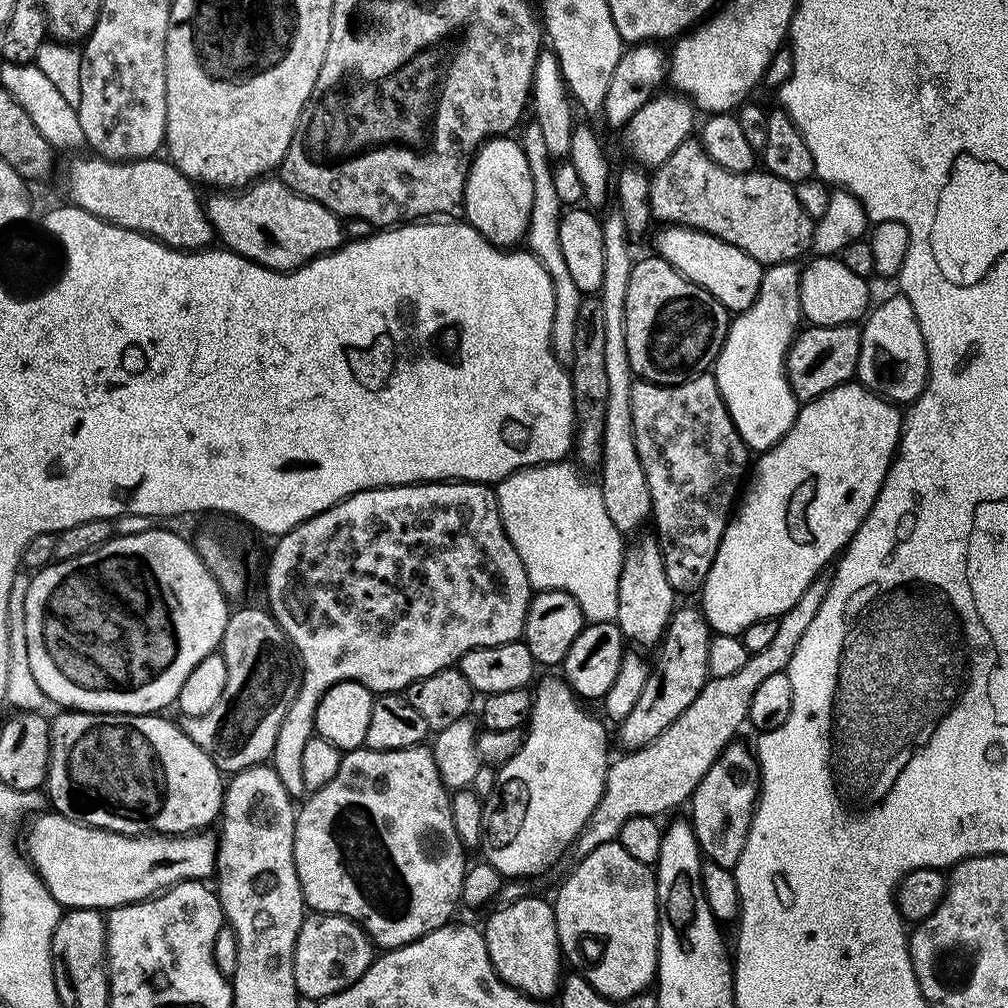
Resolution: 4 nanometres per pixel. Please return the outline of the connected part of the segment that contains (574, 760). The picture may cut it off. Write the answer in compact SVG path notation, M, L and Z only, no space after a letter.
M548 676L540 685L535 685L532 714L528 717L522 746L518 754L514 754L514 758L499 765L494 790L483 801L483 859L490 866L494 866L494 870L498 870L504 878L540 876L547 868L554 867L559 862L560 855L575 845L577 834L582 830L582 826L586 826L590 814L594 814L598 798L602 798L610 763L605 721L595 720L583 708L585 705L572 691L568 681L556 676Z

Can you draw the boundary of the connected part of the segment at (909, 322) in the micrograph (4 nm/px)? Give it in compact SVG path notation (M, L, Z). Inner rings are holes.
M903 293L895 295L894 300L901 304L901 308L892 308L891 302L886 300L880 308L873 307L867 317L868 332L866 328L860 338L858 380L864 387L879 392L884 399L908 406L928 385L928 351L922 330L916 327L914 308L907 304L908 299Z

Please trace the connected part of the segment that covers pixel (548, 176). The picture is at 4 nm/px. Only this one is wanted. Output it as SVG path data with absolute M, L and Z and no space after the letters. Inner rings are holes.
M535 118L527 121L525 126L522 138L520 137L520 145L526 154L526 162L529 163L531 181L534 182L534 202L531 206L528 231L525 232L526 246L533 255L539 258L540 264L550 274L551 285L554 286L554 323L551 326L551 348L561 363L568 364L573 358L574 325L575 319L578 318L578 306L581 305L584 296L575 285L570 270L567 269L566 258L563 257L559 245L558 226L564 205L558 198L558 194L555 193L552 158L546 150L542 126L538 125Z

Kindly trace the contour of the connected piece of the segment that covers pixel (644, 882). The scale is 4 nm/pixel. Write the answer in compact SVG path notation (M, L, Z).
M618 842L603 844L598 846L598 850L594 850L589 856L583 857L579 861L580 865L569 874L564 880L564 885L556 892L556 900L554 899L554 907L556 910L556 929L558 930L558 938L560 939L560 950L565 961L568 960L573 964L575 971L579 975L586 978L586 982L590 982L590 986L594 986L594 990L598 990L598 994L602 994L608 1000L613 1002L623 1002L629 1000L634 994L639 992L647 992L653 987L656 979L656 963L660 955L658 954L658 942L660 941L660 911L656 905L656 874L649 865L638 862L632 855L626 854L626 850L622 850L622 846Z

